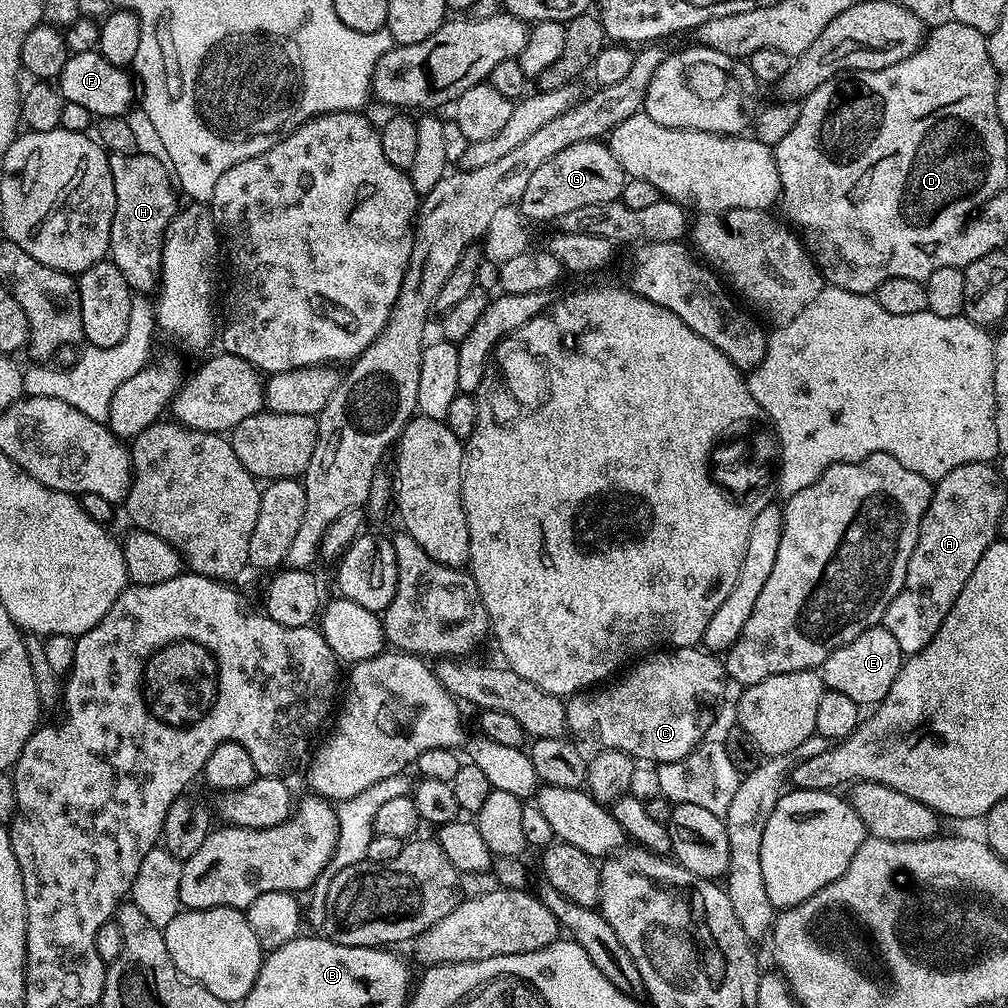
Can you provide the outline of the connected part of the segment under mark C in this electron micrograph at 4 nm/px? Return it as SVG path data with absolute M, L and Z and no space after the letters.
M693 646L656 650L645 655L640 662L637 668L629 667L619 679L612 682L617 684L609 683L607 686L571 697L566 704L568 729L573 737L585 736L590 743L600 744L596 746L601 749L625 752L637 762L653 760L653 765L659 766L686 758L686 754L695 750L712 728L712 719L716 716L716 703L724 692L724 684L726 685L726 673L721 657L703 647Z

